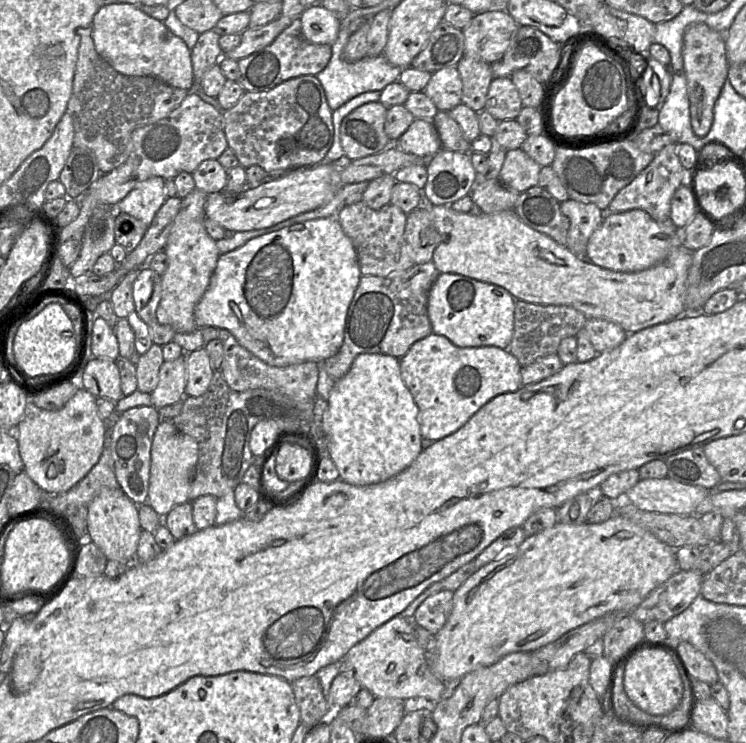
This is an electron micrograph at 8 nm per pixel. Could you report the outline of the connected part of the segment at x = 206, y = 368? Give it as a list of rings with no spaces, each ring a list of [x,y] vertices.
[[[205,347],[186,353],[185,359],[185,396],[199,397],[206,392],[213,377],[214,369],[211,360]]]

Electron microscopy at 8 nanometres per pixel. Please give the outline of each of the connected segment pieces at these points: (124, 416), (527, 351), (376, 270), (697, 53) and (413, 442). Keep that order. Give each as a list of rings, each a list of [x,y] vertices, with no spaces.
[[[152,405],[128,409],[108,424],[108,446],[113,458],[117,482],[124,494],[136,505],[147,502],[151,448],[160,422],[158,409]]]
[[[516,300],[514,314],[514,333],[508,347],[522,367],[538,358],[556,354],[560,342],[567,337],[576,336],[584,329],[587,318],[580,311],[565,305],[539,305]]]
[[[359,201],[343,207],[337,219],[356,250],[362,276],[386,277],[415,265],[404,238],[407,214],[398,207],[388,204],[380,209],[372,209]]]
[[[705,23],[689,24],[683,35],[682,58],[687,81],[691,126],[697,136],[704,137],[712,126],[714,105],[728,76],[725,34],[710,28]]]
[[[363,353],[356,356],[348,372],[340,379],[335,380],[327,400],[327,409],[323,414],[323,428],[327,440],[327,454],[339,472],[339,479],[348,484],[365,486],[386,481],[405,470],[422,451],[422,436],[418,423],[418,407],[405,383],[402,380],[399,359],[391,355],[377,353]]]

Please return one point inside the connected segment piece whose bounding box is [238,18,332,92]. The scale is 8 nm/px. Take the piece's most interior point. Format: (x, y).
(290, 55)

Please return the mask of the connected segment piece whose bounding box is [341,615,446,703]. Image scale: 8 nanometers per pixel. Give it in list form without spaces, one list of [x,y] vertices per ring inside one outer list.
[[[397,615],[354,645],[342,659],[341,672],[352,675],[375,698],[407,700],[425,698],[431,703],[445,696],[446,683],[437,678],[429,667],[415,634],[412,619]]]

